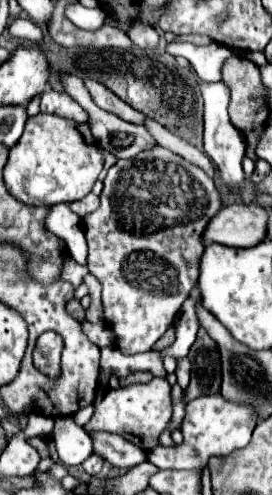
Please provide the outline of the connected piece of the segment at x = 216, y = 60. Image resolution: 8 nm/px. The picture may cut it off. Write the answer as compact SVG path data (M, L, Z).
M168 44L166 52L172 56L184 56L192 64L194 70L200 70L198 76L204 82L218 82L220 80L220 68L226 58L230 58L230 48L220 44L208 44L204 48L198 48L194 44Z

